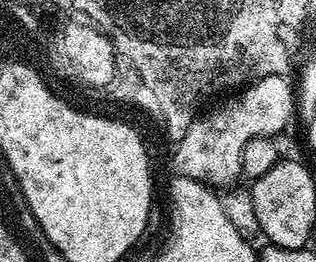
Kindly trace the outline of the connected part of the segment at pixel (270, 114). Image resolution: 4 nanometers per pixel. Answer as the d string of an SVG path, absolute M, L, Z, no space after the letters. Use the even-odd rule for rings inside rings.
M270 75L260 78L239 92L233 93L221 106L216 106L212 111L201 113L186 128L186 136L182 136L175 143L176 146L176 171L177 175L192 178L195 182L202 182L209 187L224 186L228 188L241 177L240 165L242 164L242 148L250 144L255 138L270 138L279 135L279 130L294 118L294 86L289 79L282 75Z

